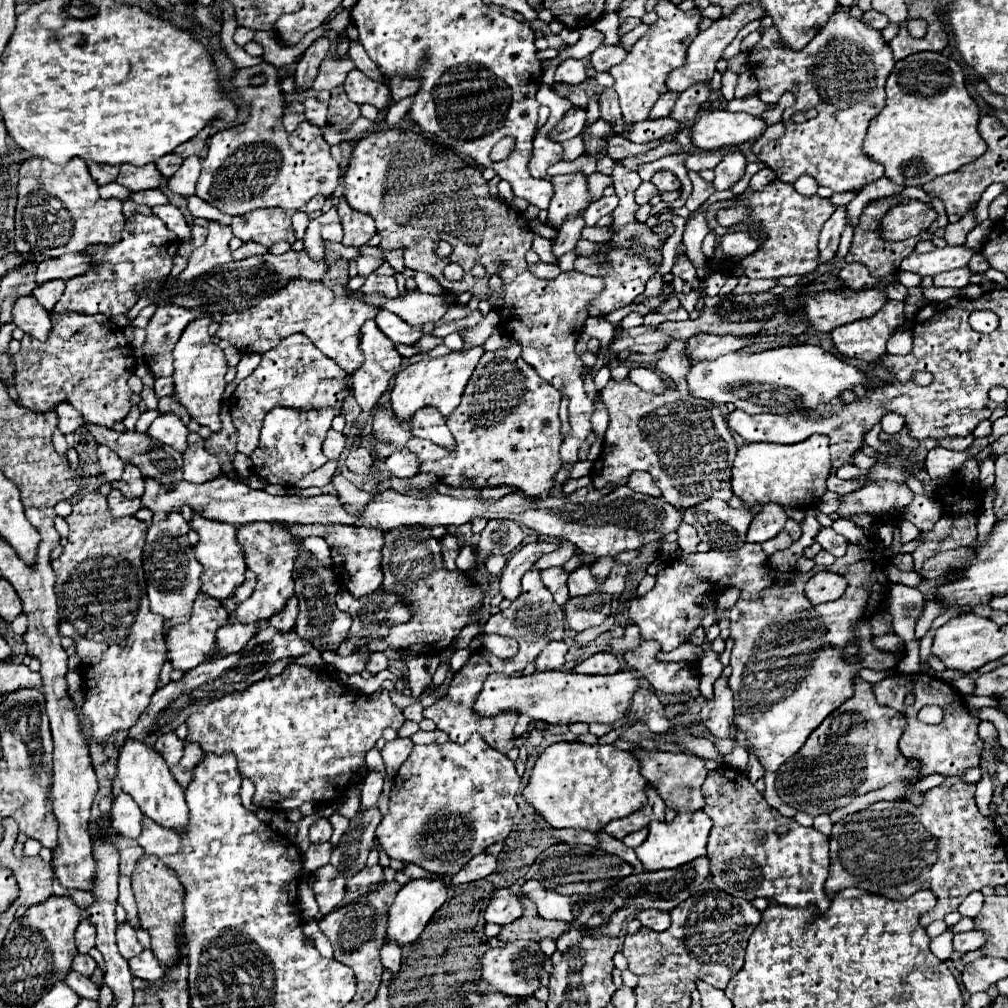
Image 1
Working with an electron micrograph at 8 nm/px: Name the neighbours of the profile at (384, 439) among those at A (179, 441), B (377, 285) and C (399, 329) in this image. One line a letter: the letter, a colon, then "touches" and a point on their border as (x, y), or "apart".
A: apart
B: apart
C: apart

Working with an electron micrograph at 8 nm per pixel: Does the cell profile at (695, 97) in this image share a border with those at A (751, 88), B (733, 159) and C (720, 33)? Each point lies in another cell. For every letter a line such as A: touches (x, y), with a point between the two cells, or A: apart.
A: apart
B: apart
C: touches (693, 84)

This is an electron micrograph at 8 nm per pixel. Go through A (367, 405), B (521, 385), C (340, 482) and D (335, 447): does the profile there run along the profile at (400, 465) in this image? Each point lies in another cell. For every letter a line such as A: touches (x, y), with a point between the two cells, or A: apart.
A: apart
B: touches (416, 456)
C: apart
D: apart

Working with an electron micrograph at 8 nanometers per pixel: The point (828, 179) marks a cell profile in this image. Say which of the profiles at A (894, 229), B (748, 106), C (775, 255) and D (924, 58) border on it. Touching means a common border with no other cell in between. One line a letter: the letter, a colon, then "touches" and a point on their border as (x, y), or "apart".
A: apart
B: touches (764, 102)
C: touches (785, 181)
D: touches (872, 119)

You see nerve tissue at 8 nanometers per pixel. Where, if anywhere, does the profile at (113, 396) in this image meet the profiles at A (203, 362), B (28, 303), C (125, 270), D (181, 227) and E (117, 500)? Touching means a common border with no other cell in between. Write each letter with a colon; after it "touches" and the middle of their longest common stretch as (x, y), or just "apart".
A: apart
B: touches (37, 338)
C: touches (86, 313)
D: apart
E: apart

